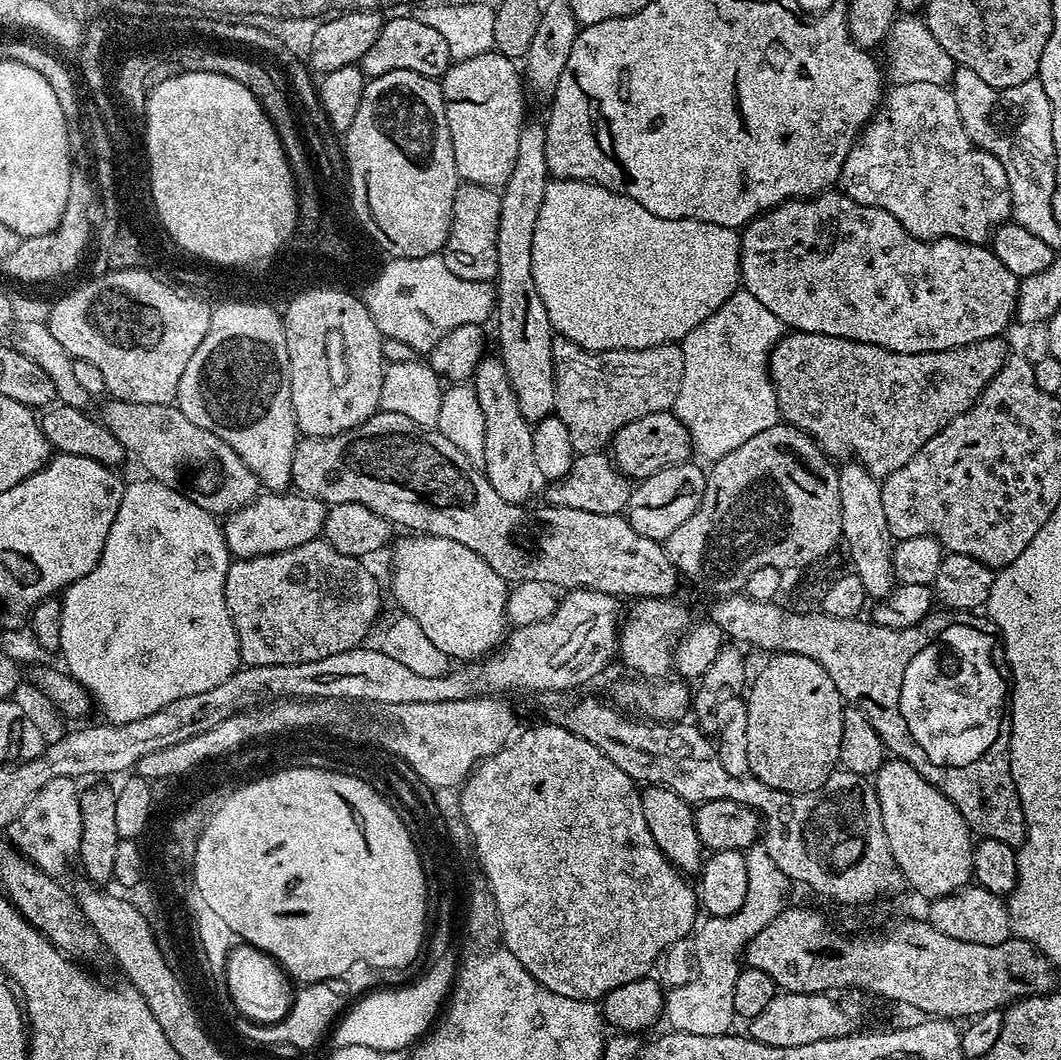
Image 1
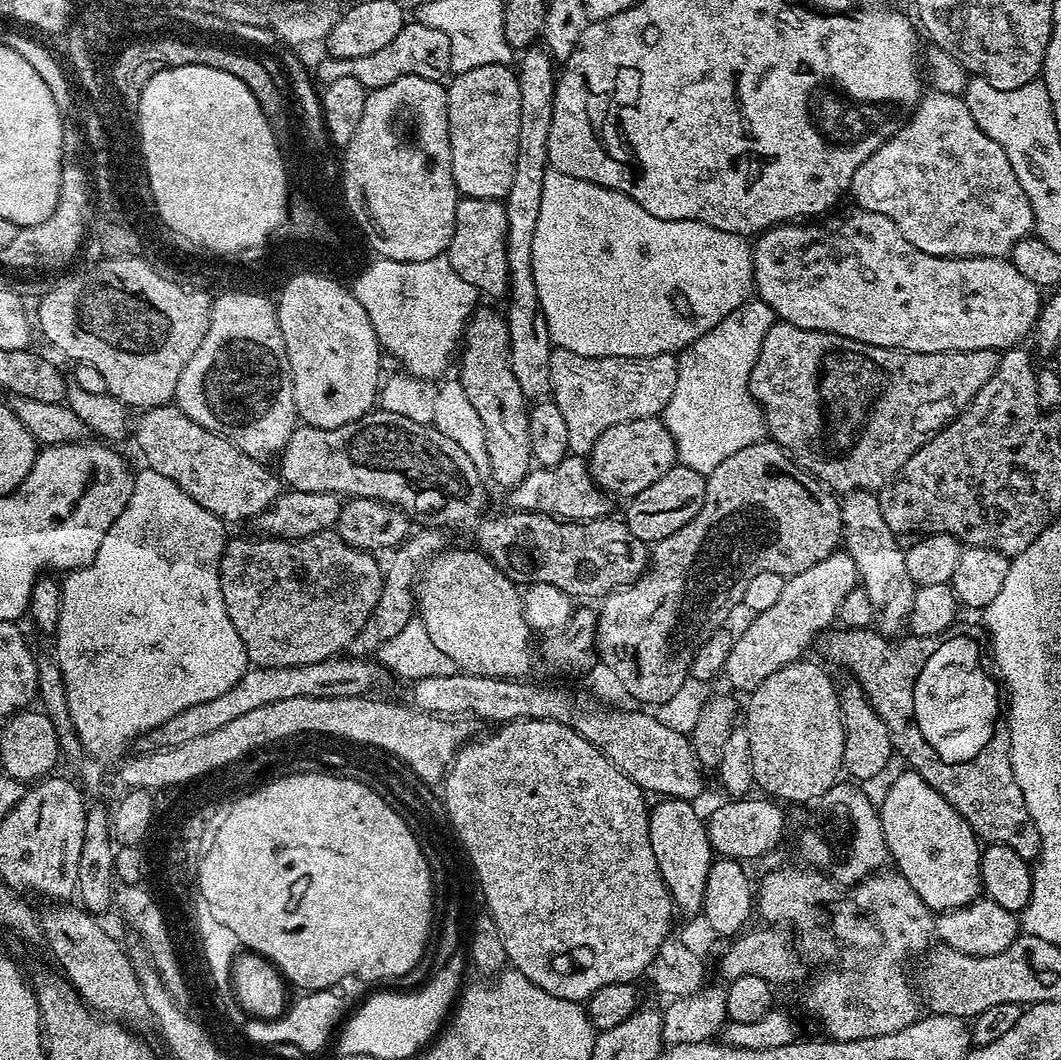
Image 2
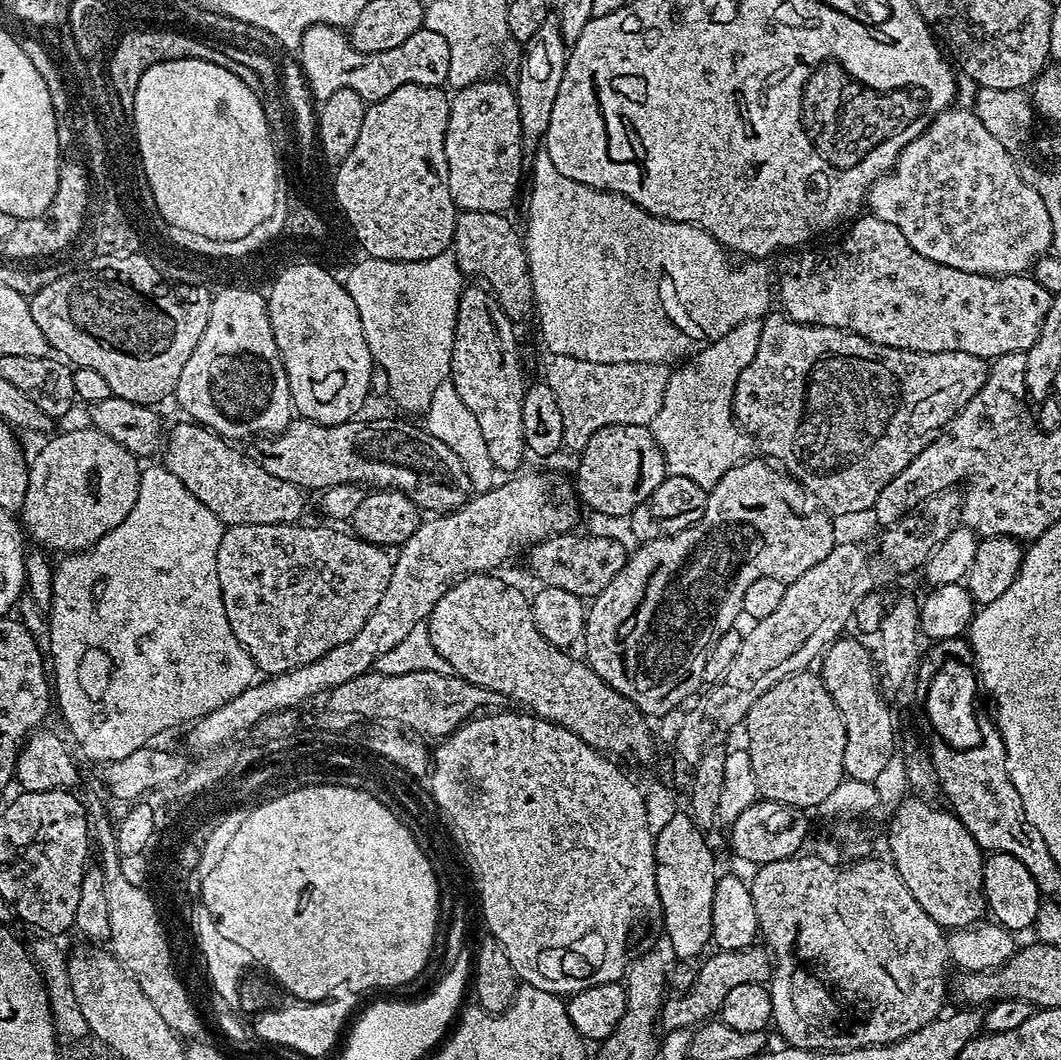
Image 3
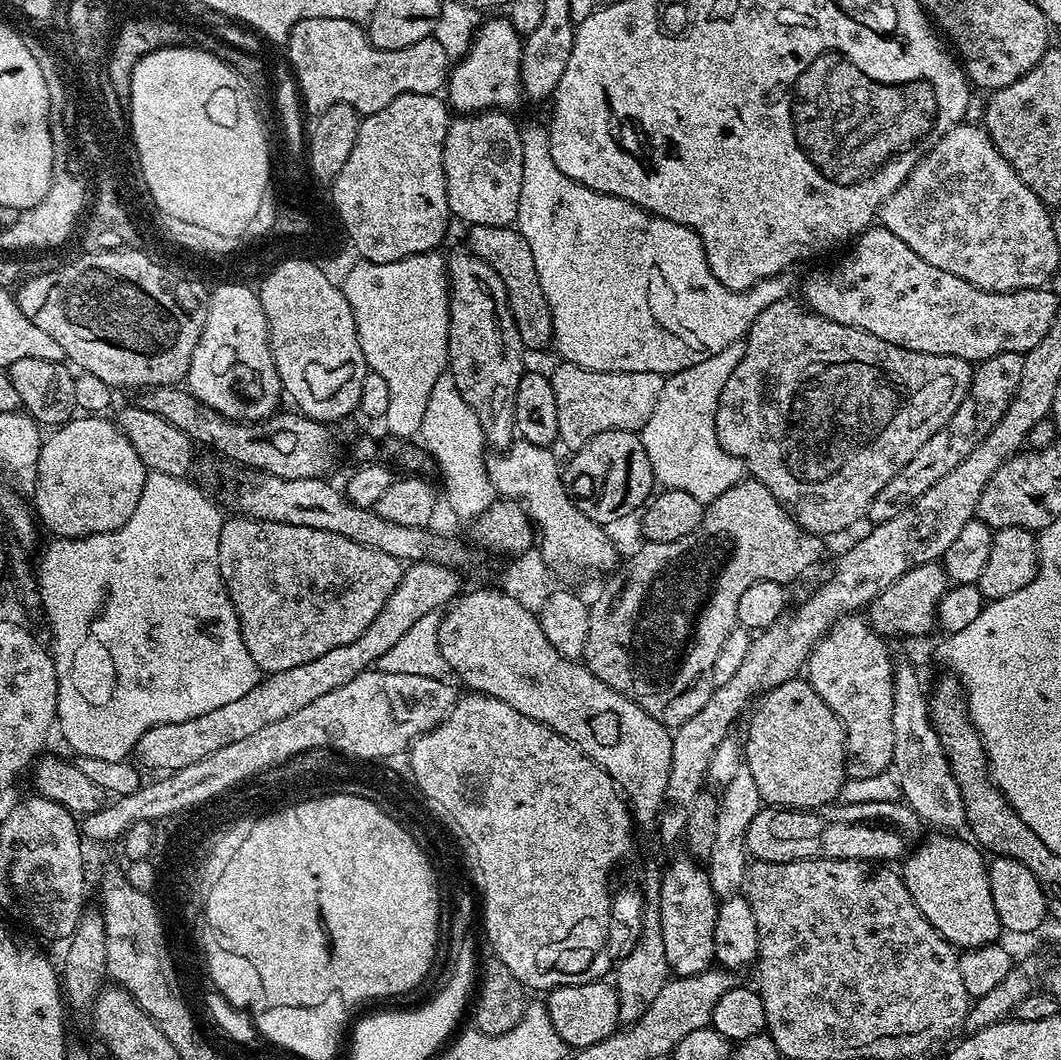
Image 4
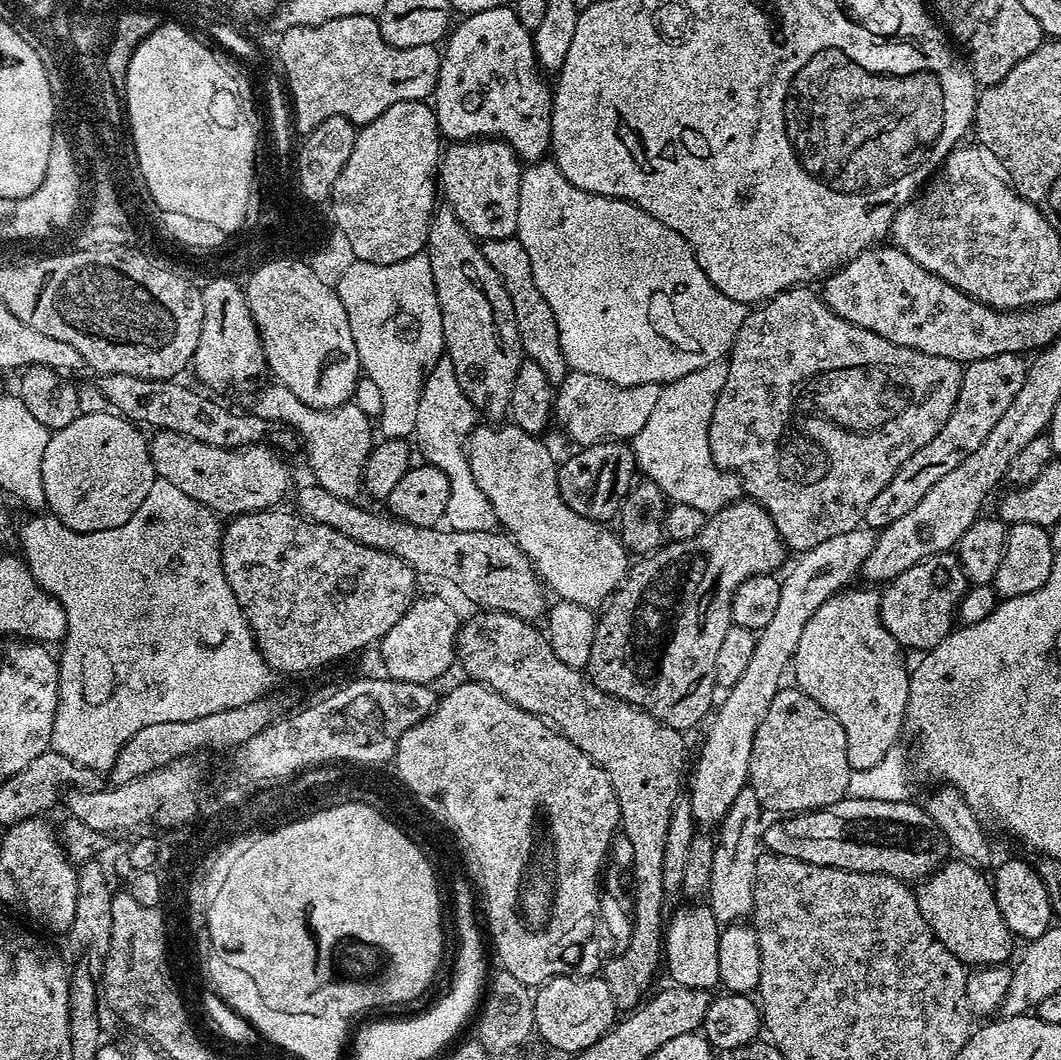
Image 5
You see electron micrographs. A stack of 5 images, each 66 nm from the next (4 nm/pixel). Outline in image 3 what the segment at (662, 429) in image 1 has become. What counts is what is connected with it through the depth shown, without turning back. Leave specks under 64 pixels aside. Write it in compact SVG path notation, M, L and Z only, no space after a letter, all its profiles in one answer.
M645 424L604 426L586 442L577 460L580 460L574 475L577 497L585 509L593 508L600 516L631 516L639 504L658 490L666 475L662 450L651 427Z

